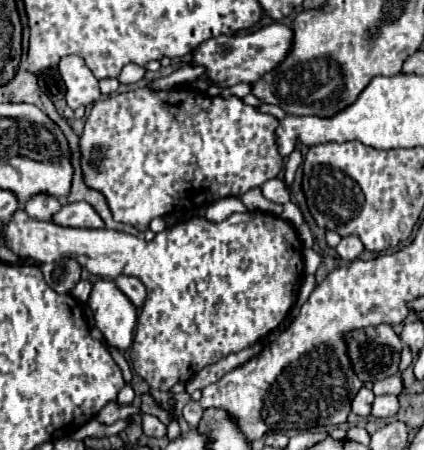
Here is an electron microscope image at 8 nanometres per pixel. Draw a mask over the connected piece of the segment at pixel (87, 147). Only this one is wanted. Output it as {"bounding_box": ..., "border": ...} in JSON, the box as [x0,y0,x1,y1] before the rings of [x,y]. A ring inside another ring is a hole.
{"bounding_box":[80,86,284,232],"border":[[[144,86],[126,94],[112,94],[94,104],[86,118],[84,132],[80,134],[82,176],[88,188],[106,198],[116,222],[130,224],[144,232],[158,216],[194,212],[222,198],[238,198],[262,186],[262,182],[276,178],[284,166],[274,142],[276,128],[278,118],[244,104],[238,96],[208,96],[190,86],[174,86],[170,90],[152,90]]]}

